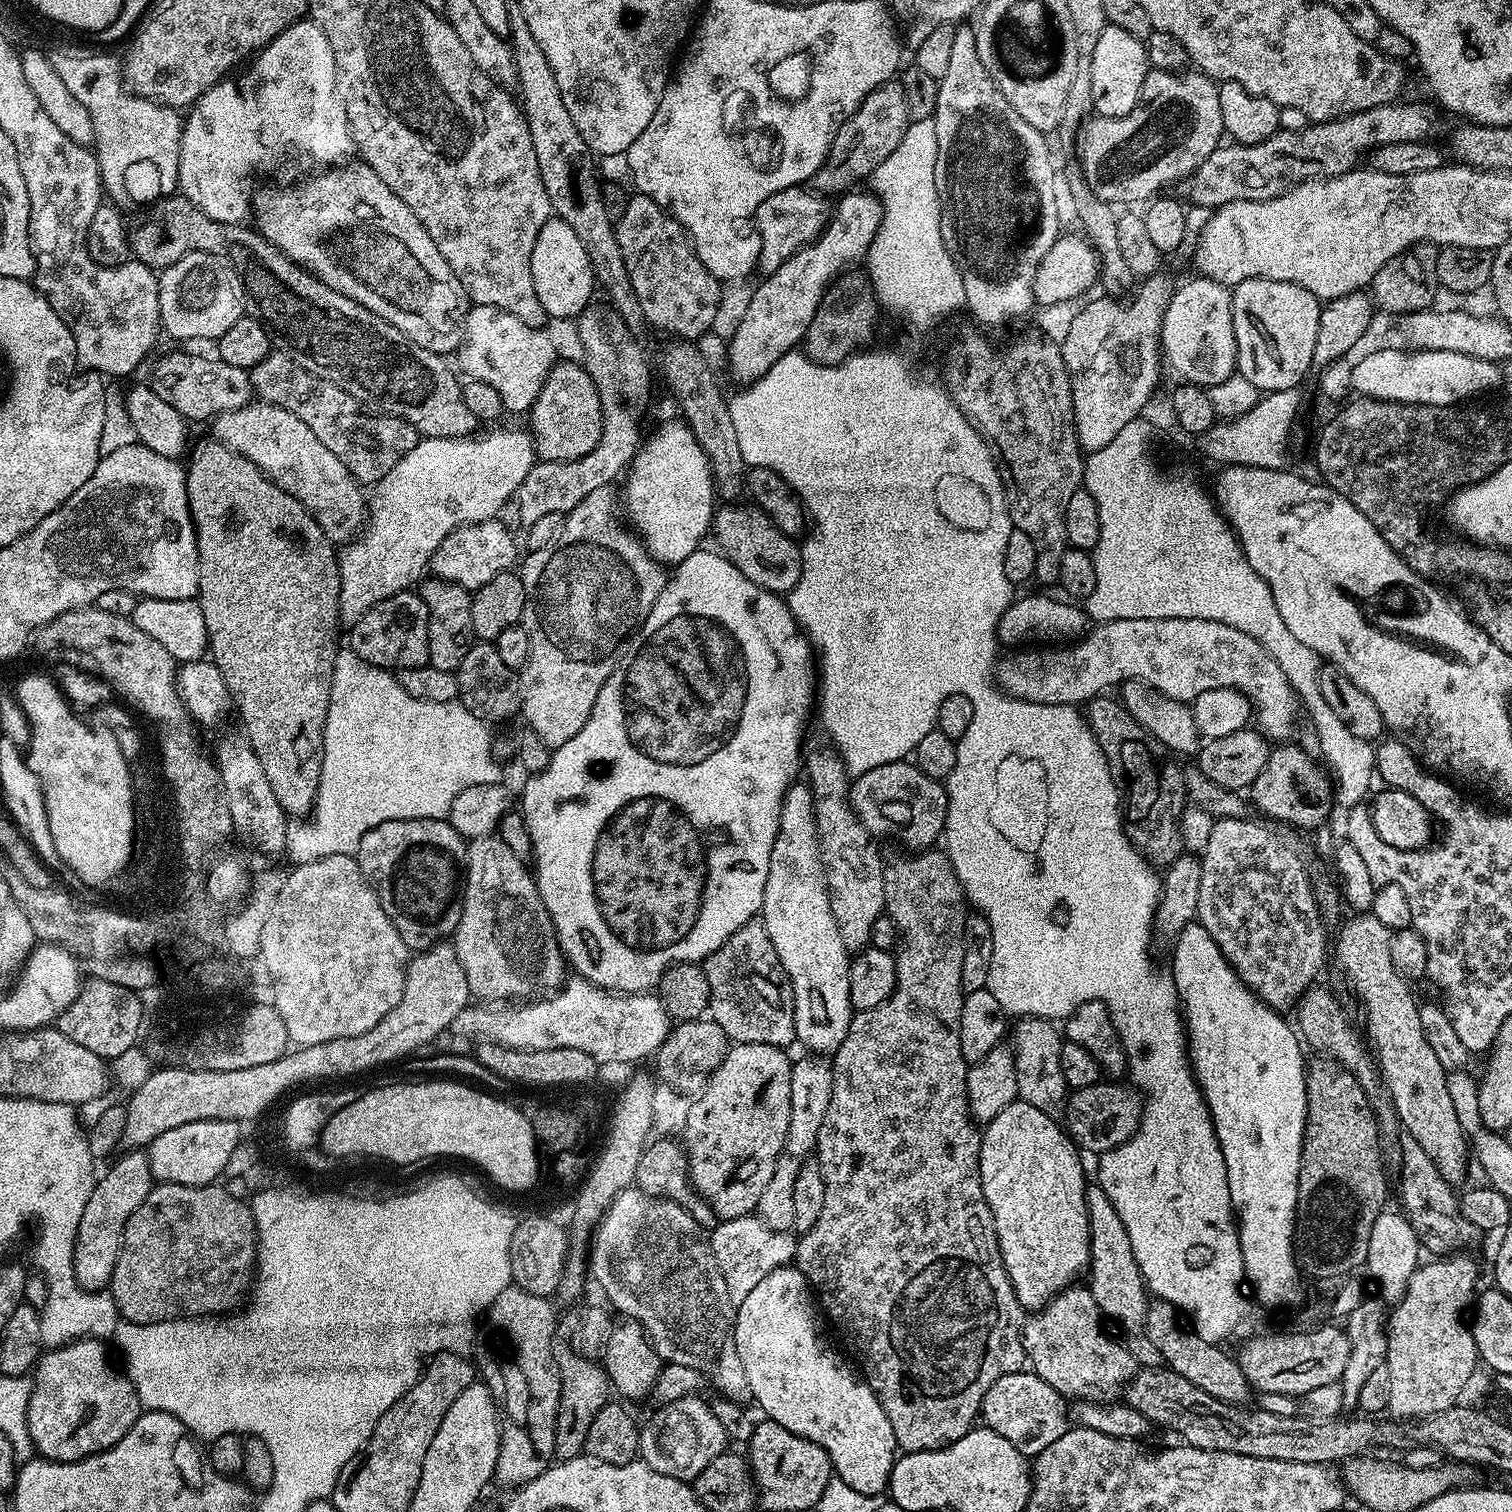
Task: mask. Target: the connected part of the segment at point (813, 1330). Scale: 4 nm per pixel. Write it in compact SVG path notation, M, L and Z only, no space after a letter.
M785 1266L774 1270L770 1274L766 1274L766 1278L762 1278L762 1282L758 1282L758 1286L754 1286L754 1290L750 1290L750 1294L746 1294L746 1298L736 1308L734 1342L738 1350L738 1358L742 1358L742 1370L746 1370L748 1391L751 1399L753 1401L756 1399L760 1403L760 1408L764 1411L763 1415L767 1419L778 1422L778 1426L786 1426L786 1430L790 1430L794 1434L798 1434L802 1438L822 1446L822 1450L826 1450L826 1454L832 1463L835 1479L846 1482L846 1486L851 1486L852 1489L858 1490L867 1496L880 1496L887 1489L888 1479L892 1473L892 1467L896 1464L898 1455L898 1445L894 1438L894 1430L890 1426L890 1418L886 1418L886 1410L882 1410L878 1398L872 1393L872 1387L857 1375L855 1371L852 1373L850 1369L844 1368L839 1354L820 1337L820 1324L816 1321L816 1312L818 1316L818 1308L814 1303L813 1289L810 1287L806 1277L800 1273L800 1269L795 1266Z

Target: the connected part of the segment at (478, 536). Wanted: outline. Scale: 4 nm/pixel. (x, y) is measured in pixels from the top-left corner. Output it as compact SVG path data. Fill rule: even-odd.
M500 518L483 520L477 524L462 524L455 528L432 555L431 575L475 590L486 586L486 582L490 582L490 578L494 578L498 573L509 571L516 560L516 544L512 541L511 530L502 521Z

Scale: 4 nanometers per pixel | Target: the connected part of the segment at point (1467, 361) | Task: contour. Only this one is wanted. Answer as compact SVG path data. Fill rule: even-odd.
M1380 348L1377 352L1368 352L1360 361L1355 361L1352 364L1352 392L1359 394L1361 397L1369 400L1392 400L1396 404L1428 404L1432 408L1438 406L1456 406L1461 402L1468 402L1471 396L1476 396L1479 392L1487 390L1491 384L1496 384L1500 380L1500 372L1495 363L1490 360L1483 360L1482 358L1470 358L1470 354L1454 354L1454 350L1405 350L1400 348Z

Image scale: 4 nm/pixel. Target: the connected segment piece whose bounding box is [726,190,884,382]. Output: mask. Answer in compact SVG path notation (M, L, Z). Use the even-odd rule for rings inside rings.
M852 190L841 195L837 204L834 204L834 215L829 219L828 225L820 233L817 240L812 241L804 248L799 248L793 256L786 258L778 270L767 273L764 281L756 288L756 293L748 300L736 329L732 332L732 340L726 344L726 368L729 368L740 382L751 382L757 380L778 358L782 358L787 352L793 351L803 341L806 330L818 310L818 306L828 295L830 288L828 283L836 280L851 264L856 264L865 259L868 255L870 242L874 242L874 234L882 222L884 207L880 205L880 197L871 191Z

